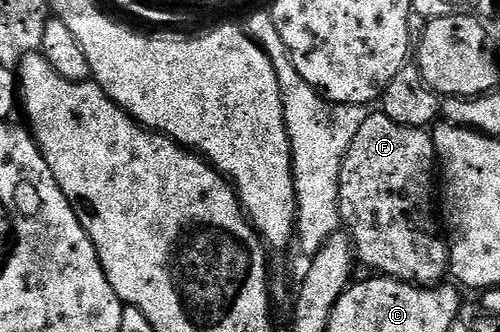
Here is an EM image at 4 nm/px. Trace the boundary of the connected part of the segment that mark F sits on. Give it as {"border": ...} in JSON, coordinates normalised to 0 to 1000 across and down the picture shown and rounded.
{"border":[[[740,340],[732,352],[732,364],[724,364],[724,389],[716,389],[716,401],[708,401],[708,425],[700,425],[700,449],[684,485],[684,521],[680,524],[680,669],[696,717],[704,726],[710,777],[718,783],[718,789],[722,780],[722,786],[744,813],[738,819],[750,822],[760,834],[802,840],[808,852],[830,852],[834,864],[862,864],[878,855],[882,843],[886,843],[880,837],[884,837],[886,828],[894,831],[898,825],[896,750],[900,732],[884,705],[884,684],[876,669],[874,602],[872,611],[864,602],[864,572],[868,572],[870,563],[874,572],[876,482],[872,476],[872,452],[864,434],[862,404],[846,383],[796,377],[788,364],[780,364],[780,352],[772,352],[764,340]]]}

